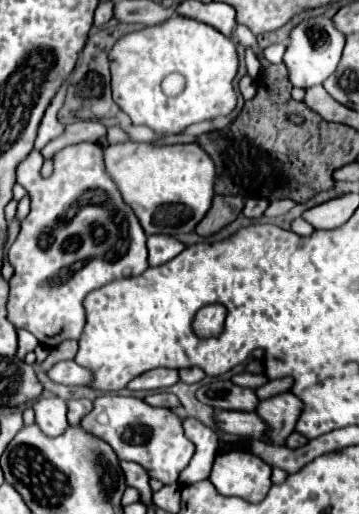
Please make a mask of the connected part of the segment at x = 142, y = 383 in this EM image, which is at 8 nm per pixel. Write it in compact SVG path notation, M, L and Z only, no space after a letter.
M155 368L149 370L137 378L133 378L129 382L129 390L159 390L159 388L167 388L179 382L179 374L177 370L171 368Z

